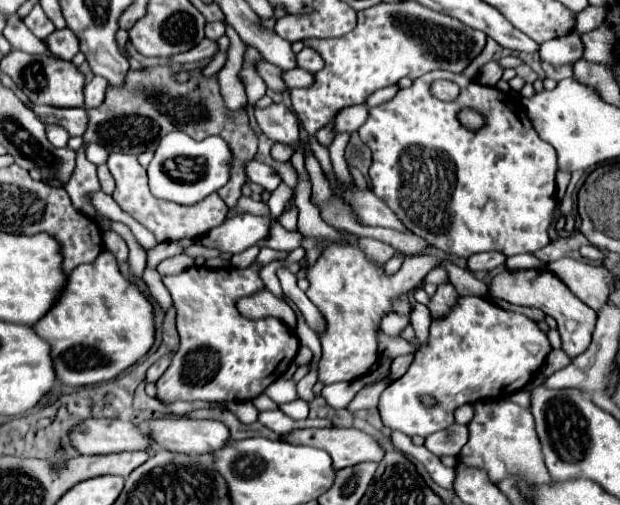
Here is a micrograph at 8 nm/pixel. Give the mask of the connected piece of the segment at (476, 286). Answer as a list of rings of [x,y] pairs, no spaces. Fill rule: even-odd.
[[[329,245],[321,257],[307,269],[307,297],[319,307],[327,321],[325,335],[321,337],[323,355],[319,361],[319,379],[329,385],[337,381],[353,381],[369,371],[377,361],[377,339],[375,327],[381,315],[391,311],[391,299],[399,293],[413,291],[419,281],[435,267],[449,273],[449,279],[459,295],[485,295],[487,285],[469,275],[467,269],[457,267],[453,261],[439,259],[435,255],[409,255],[401,269],[393,275],[383,275],[383,269],[369,263],[359,249],[353,245]]]

